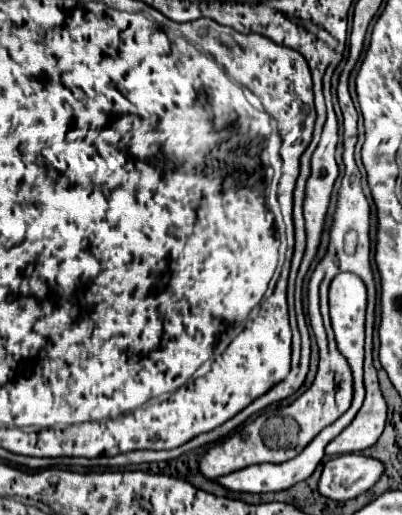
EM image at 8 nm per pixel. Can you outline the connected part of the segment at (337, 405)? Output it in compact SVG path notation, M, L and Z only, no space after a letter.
M326 333L326 341L318 343L318 347L320 347L320 365L318 365L316 379L310 385L310 389L304 391L292 403L292 437L298 439L298 455L322 429L332 425L342 413L348 411L348 407L352 403L352 395L354 395L350 365L342 355L332 357L332 345L328 341L328 333Z

